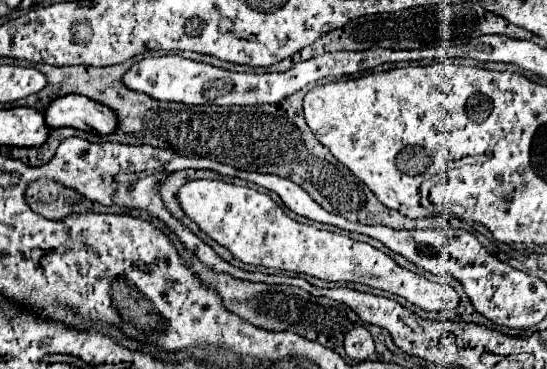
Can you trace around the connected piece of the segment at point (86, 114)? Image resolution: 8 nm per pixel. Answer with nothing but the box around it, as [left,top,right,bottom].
[46,94,116,134]

